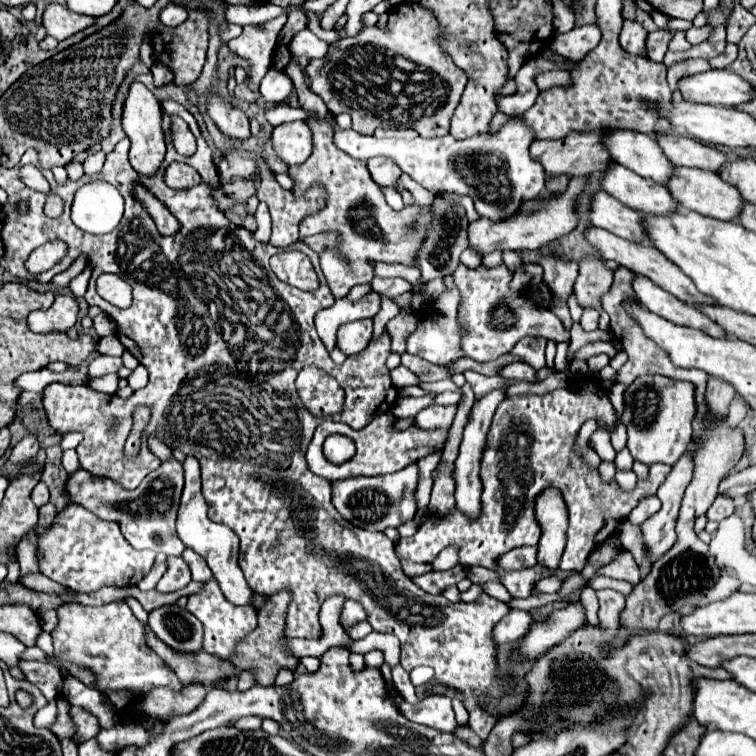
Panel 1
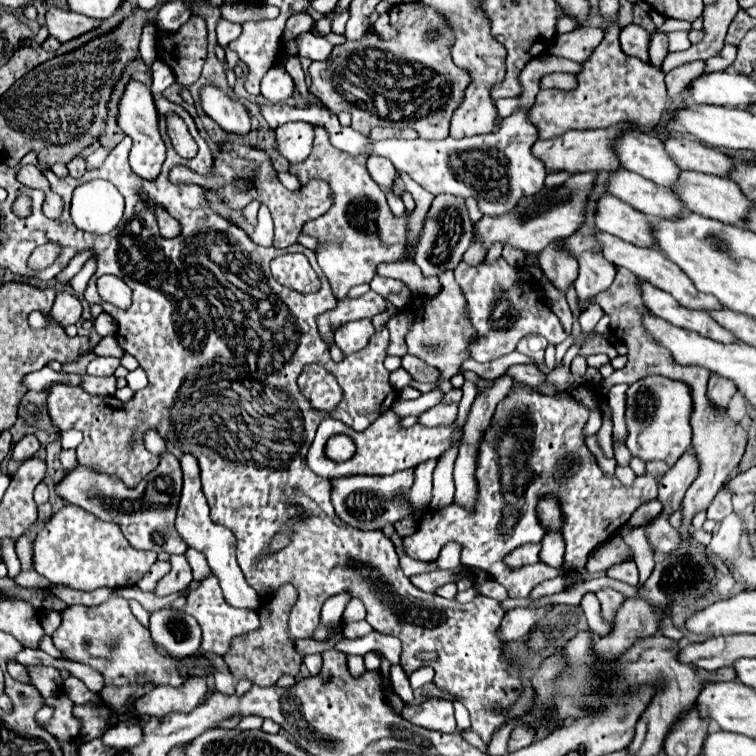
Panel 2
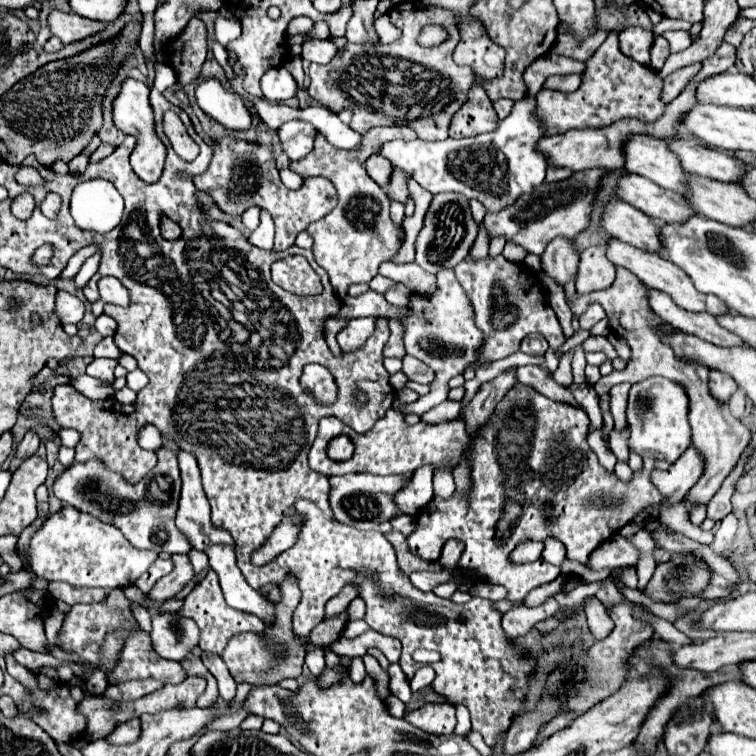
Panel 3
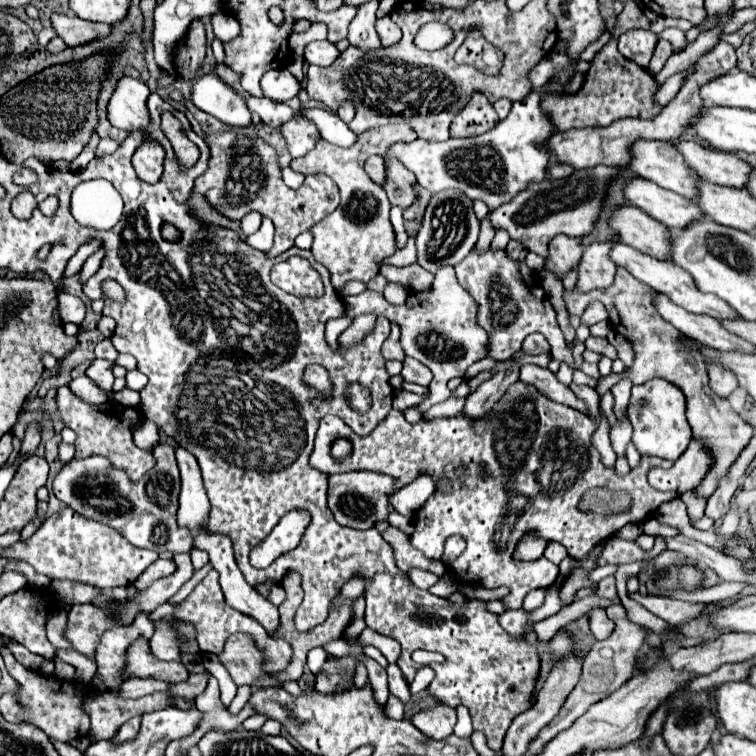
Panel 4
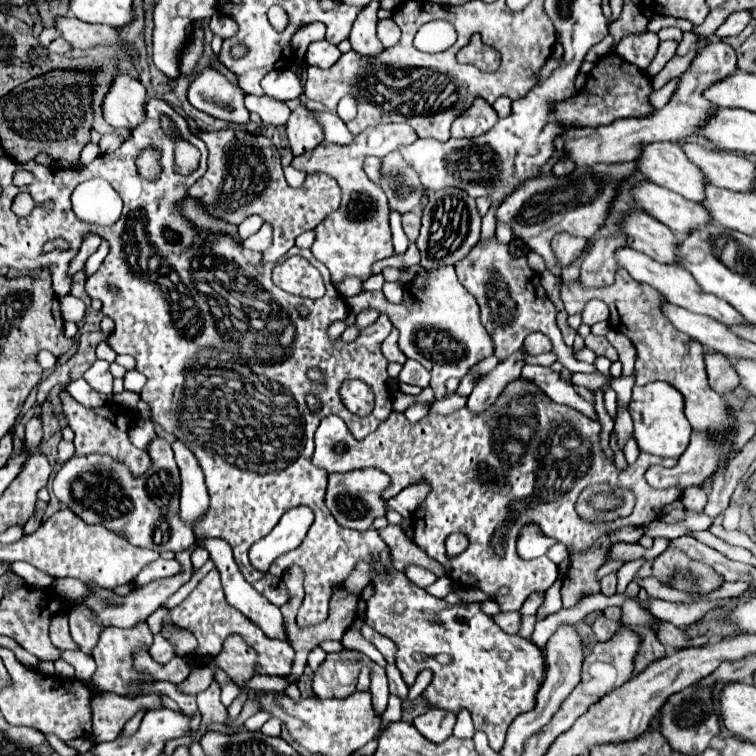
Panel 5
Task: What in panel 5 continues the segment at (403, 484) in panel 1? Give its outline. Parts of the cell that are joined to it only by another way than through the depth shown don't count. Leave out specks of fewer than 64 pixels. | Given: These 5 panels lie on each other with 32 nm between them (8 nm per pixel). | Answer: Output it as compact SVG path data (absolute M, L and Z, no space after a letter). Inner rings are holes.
M360 468L346 474L330 474L324 502L340 526L354 530L368 530L376 516L384 516L386 502L380 498L380 492L386 486L388 486L388 476L376 468Z

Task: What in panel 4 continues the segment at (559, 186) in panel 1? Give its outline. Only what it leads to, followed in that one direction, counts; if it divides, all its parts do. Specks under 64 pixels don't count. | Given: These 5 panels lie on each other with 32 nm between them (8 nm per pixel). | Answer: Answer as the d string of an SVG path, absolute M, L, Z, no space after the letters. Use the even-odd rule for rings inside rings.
M552 164L548 169L547 169L549 179L562 179L565 178L566 176L570 176L573 174L574 169L567 164Z

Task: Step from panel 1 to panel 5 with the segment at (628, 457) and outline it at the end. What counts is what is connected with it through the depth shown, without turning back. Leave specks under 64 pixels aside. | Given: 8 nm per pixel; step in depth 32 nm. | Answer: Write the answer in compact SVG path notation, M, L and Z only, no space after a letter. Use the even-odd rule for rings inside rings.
M628 404L618 406L616 412L618 412L618 416L616 416L614 430L616 430L616 436L618 436L620 448L624 448L624 442L628 440L628 436L632 432L632 418L630 418L630 412L628 412Z

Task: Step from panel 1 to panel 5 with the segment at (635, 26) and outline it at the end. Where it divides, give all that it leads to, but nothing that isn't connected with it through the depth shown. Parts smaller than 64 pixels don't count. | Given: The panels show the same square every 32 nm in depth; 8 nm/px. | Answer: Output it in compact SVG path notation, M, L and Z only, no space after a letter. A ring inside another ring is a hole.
M642 32L638 36L626 36L618 46L616 46L616 52L628 60L630 64L638 66L640 70L646 70L648 64L652 62L652 58L656 56L658 52L658 44L660 44L660 38L652 32Z

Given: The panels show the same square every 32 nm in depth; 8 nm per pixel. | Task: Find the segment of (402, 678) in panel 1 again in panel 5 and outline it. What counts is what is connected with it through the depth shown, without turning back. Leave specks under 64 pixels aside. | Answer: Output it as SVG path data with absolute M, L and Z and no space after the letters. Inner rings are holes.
M388 664L386 666L386 676L388 676L388 686L390 686L390 694L400 696L402 700L408 696L408 686L404 684L400 672L396 670L396 664Z

